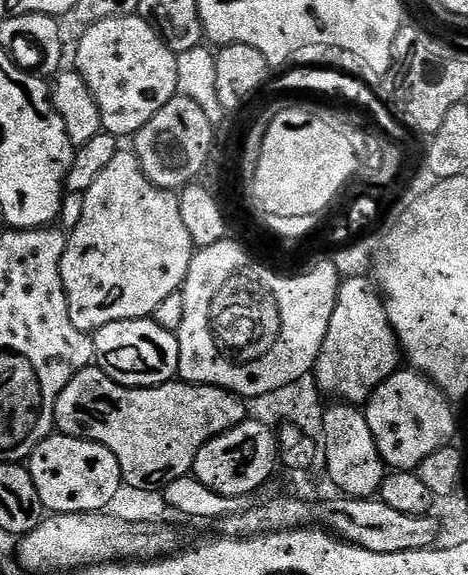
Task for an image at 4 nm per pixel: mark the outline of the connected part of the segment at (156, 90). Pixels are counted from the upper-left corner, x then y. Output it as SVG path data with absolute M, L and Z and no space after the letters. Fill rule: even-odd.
M118 16L117 18L105 18L96 24L88 24L82 29L83 37L75 48L74 71L89 88L89 94L93 94L93 102L97 104L97 110L101 112L103 131L116 138L133 138L146 126L149 118L165 106L175 97L179 91L177 86L177 62L178 56L174 56L165 46L165 42L157 34L157 30L149 22L145 22L138 16Z

